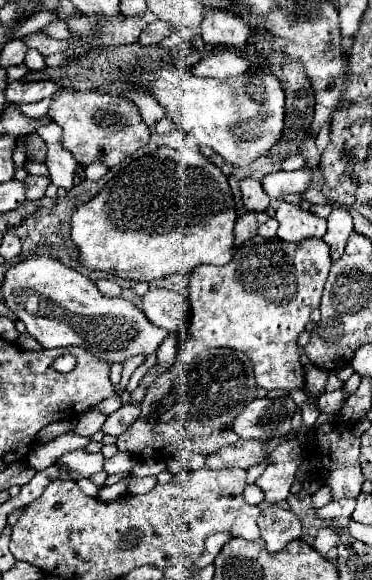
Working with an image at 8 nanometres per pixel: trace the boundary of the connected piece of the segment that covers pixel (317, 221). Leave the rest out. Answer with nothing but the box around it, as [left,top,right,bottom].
[275,202,327,242]

